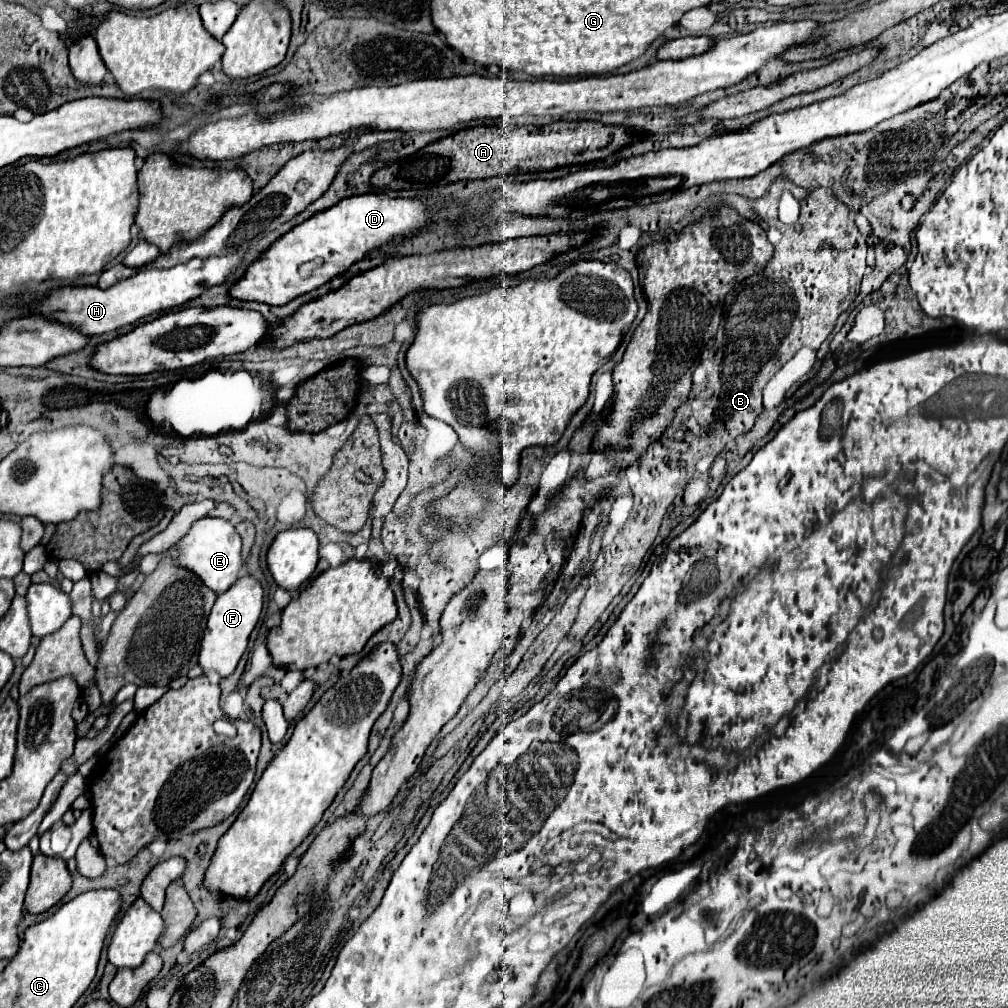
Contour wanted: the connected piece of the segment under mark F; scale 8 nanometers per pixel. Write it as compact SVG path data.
M252 575L242 577L242 581L236 581L236 585L232 585L232 589L218 595L206 623L202 649L198 657L198 663L204 667L204 671L212 669L220 677L228 677L234 673L242 653L246 651L248 637L260 619L262 605L264 605L264 591L262 591L262 585Z

